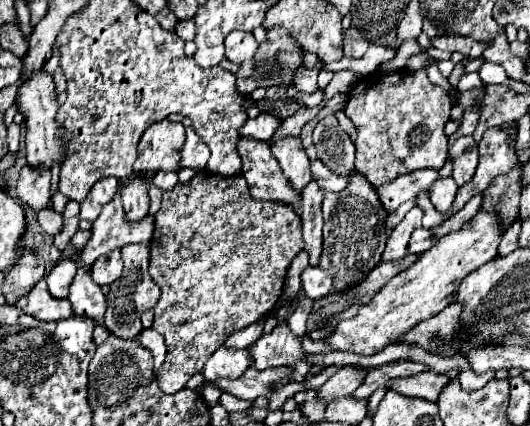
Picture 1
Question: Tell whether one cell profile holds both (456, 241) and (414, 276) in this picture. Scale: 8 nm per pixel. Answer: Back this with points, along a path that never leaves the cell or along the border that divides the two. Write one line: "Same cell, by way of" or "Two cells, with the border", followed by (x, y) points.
Same cell, by way of (435, 265)

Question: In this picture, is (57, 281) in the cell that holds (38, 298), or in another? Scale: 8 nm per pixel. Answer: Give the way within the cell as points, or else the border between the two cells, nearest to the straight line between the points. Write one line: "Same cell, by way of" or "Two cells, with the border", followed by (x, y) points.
Two cells, with the border (45, 277), (49, 293), (52, 296), (55, 296), (56, 298), (68, 297)

